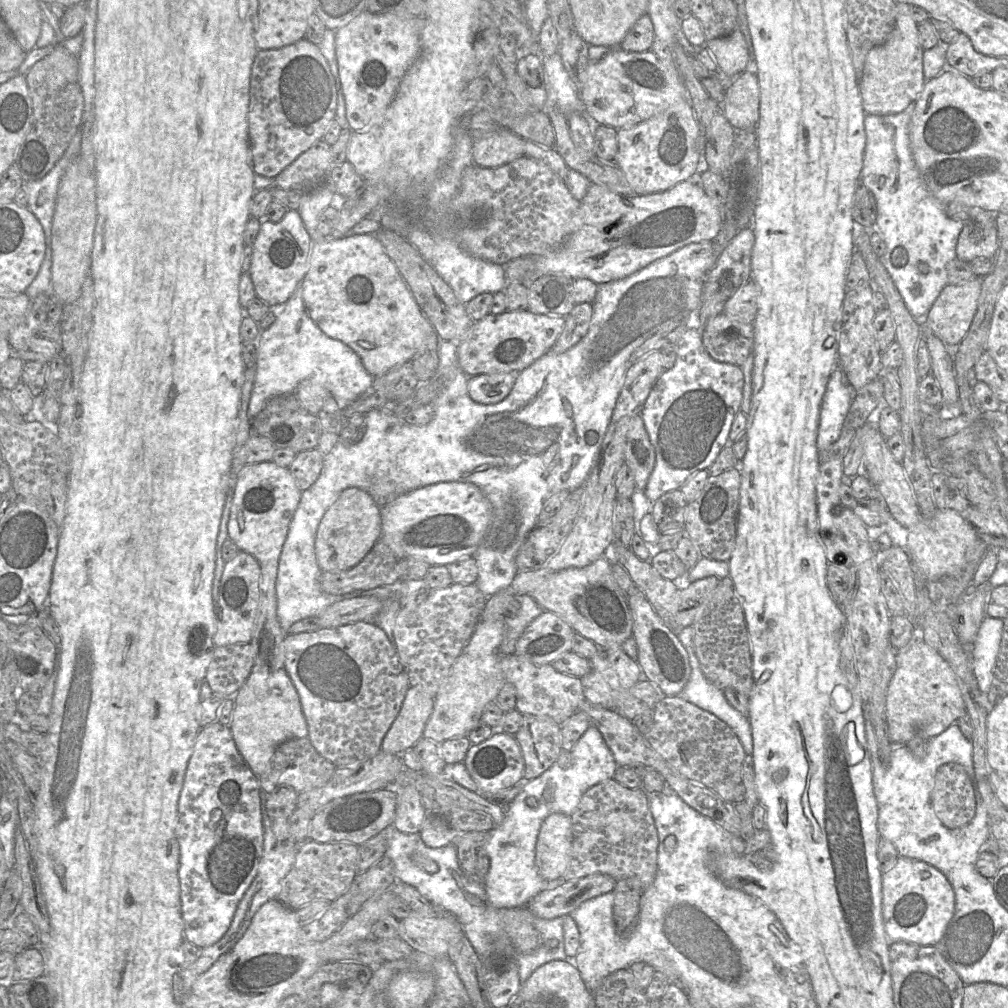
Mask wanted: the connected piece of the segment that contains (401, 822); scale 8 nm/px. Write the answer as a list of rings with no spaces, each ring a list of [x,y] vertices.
[[[400,785],[394,789],[397,795],[397,806],[393,826],[403,833],[419,833],[428,814],[422,802],[422,795],[412,785]]]

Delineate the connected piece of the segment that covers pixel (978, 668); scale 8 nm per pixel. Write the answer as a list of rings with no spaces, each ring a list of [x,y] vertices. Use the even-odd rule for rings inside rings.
[[[986,616],[982,621],[971,647],[973,672],[979,689],[988,693],[993,677],[993,669],[998,655],[1004,621]]]

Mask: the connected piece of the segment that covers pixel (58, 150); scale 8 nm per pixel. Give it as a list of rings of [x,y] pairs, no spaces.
[[[56,46],[49,55],[33,65],[25,79],[32,102],[32,120],[13,165],[24,182],[31,182],[43,178],[55,166],[74,134],[81,129],[84,99],[79,85],[78,55]]]

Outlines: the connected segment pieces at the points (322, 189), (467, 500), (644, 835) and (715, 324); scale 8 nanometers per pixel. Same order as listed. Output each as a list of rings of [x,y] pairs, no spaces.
[[[329,180],[327,184],[320,185],[319,187],[315,187],[310,189],[309,191],[302,193],[302,201],[298,208],[298,212],[304,222],[304,225],[312,239],[312,251],[309,258],[309,269],[304,276],[302,282],[298,287],[298,291],[302,296],[304,305],[306,307],[306,311],[309,317],[314,321],[314,323],[328,336],[333,339],[337,339],[344,344],[348,345],[352,348],[360,357],[365,369],[372,375],[377,376],[384,372],[387,372],[389,369],[396,367],[398,365],[404,364],[406,362],[411,362],[411,359],[415,356],[415,354],[421,348],[425,338],[427,335],[433,331],[433,327],[422,312],[420,306],[417,304],[415,298],[413,297],[408,285],[400,274],[396,264],[393,260],[388,256],[386,251],[384,250],[381,242],[377,239],[374,234],[354,234],[354,235],[345,235],[342,238],[331,238],[324,237],[318,230],[318,220],[320,214],[323,212],[325,208],[330,206],[333,195],[333,188],[329,184]]]
[[[444,481],[403,493],[381,508],[380,540],[386,543],[399,559],[422,559],[431,566],[449,565],[474,555],[489,528],[491,518],[490,502],[477,486],[466,482]]]
[[[607,779],[589,788],[571,815],[572,841],[564,881],[600,873],[616,882],[626,878],[640,881],[642,892],[654,882],[657,872],[658,835],[648,805],[648,794]]]
[[[720,313],[709,319],[701,330],[703,345],[708,354],[716,361],[742,366],[748,356],[754,354],[754,327]]]

